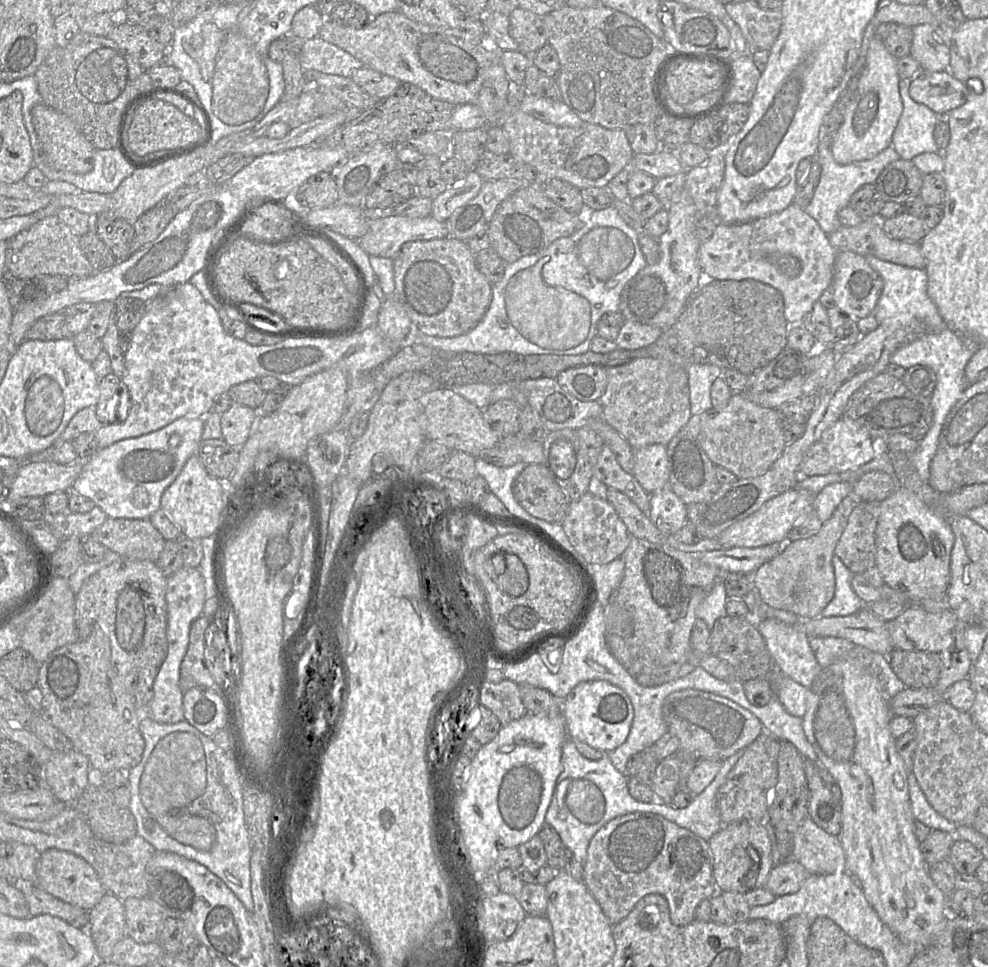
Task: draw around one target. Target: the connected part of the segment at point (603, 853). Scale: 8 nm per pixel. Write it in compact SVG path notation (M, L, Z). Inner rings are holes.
M651 812L615 817L595 833L583 864L583 882L611 925L622 921L644 896L656 893L667 900L671 922L684 926L695 920L698 904L718 892L709 841Z

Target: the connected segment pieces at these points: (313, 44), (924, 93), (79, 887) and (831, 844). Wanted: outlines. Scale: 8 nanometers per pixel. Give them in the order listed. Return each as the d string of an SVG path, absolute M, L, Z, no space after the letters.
M319 36L304 40L300 51L303 70L317 70L322 73L350 77L364 64L348 52Z
M920 69L911 78L910 97L935 113L946 113L962 106L967 98L965 86L949 71L931 72Z
M58 849L40 853L36 864L35 885L63 902L89 911L107 893L95 869L87 861L73 853Z
M810 817L803 820L794 834L792 859L799 861L810 874L847 872L839 836L828 834Z

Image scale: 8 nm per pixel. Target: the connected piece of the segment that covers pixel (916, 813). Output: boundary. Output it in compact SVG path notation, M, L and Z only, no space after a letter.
M913 773L908 774L907 781L914 819L920 821L931 830L941 830L955 835L958 825L943 817L929 804Z

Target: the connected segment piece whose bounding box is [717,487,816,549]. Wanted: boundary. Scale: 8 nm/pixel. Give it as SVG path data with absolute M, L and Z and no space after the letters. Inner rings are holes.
M793 487L765 502L760 509L725 529L717 540L723 548L757 548L770 544L785 544L793 526L813 508L814 497L811 492Z

